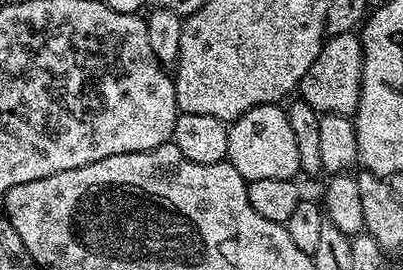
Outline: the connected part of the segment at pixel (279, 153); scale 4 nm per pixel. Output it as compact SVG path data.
M275 103L258 105L247 111L241 119L235 120L230 127L227 162L238 169L245 181L263 181L265 177L296 179L301 174L300 154L285 108Z

